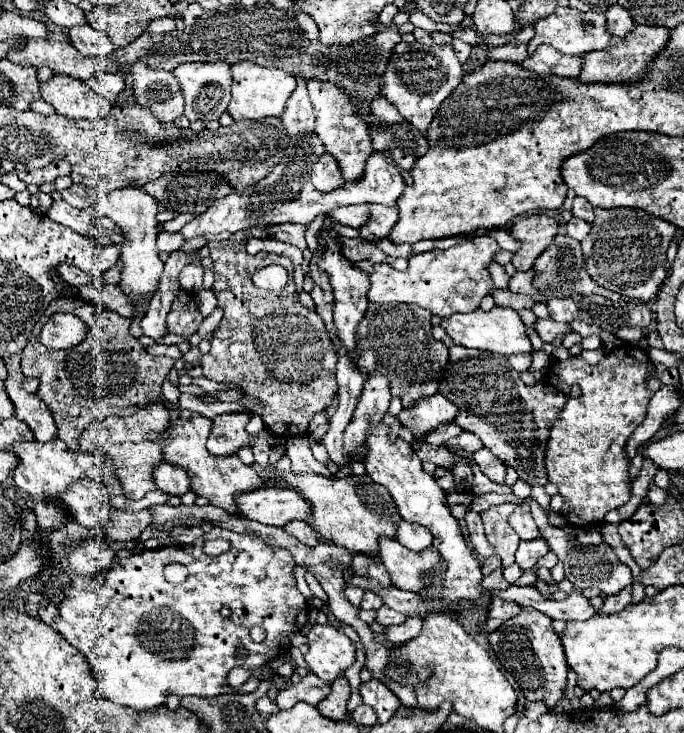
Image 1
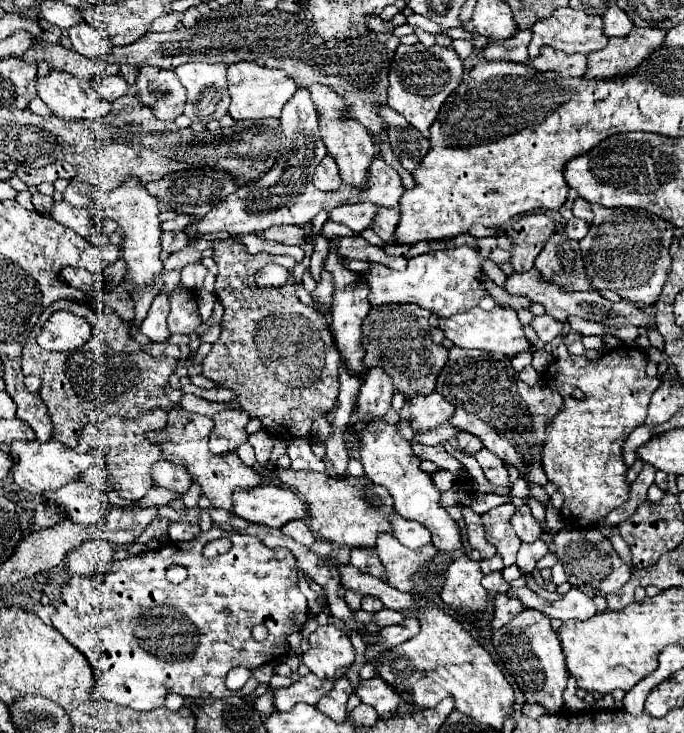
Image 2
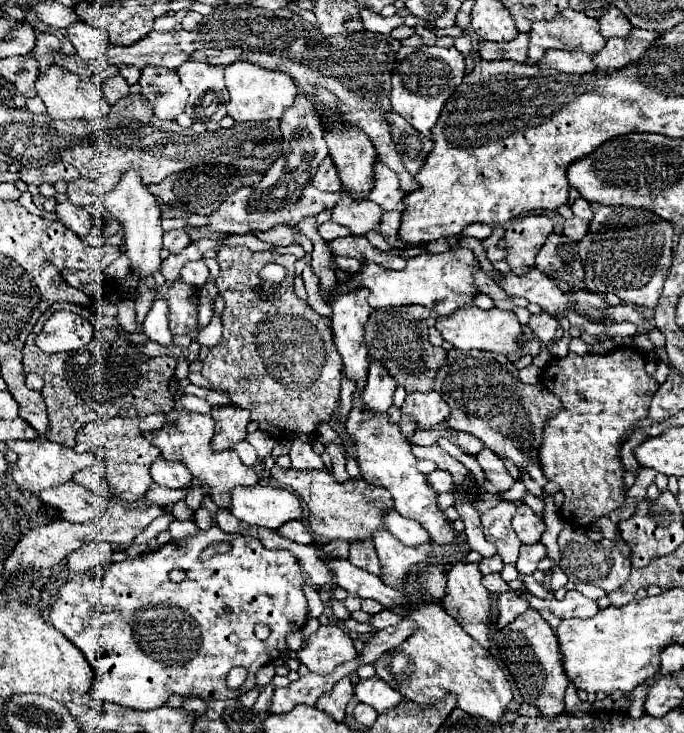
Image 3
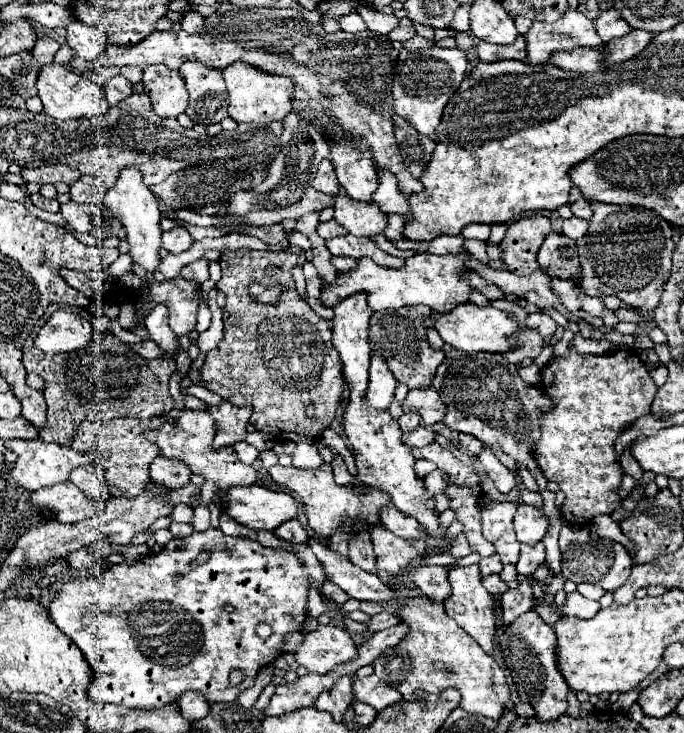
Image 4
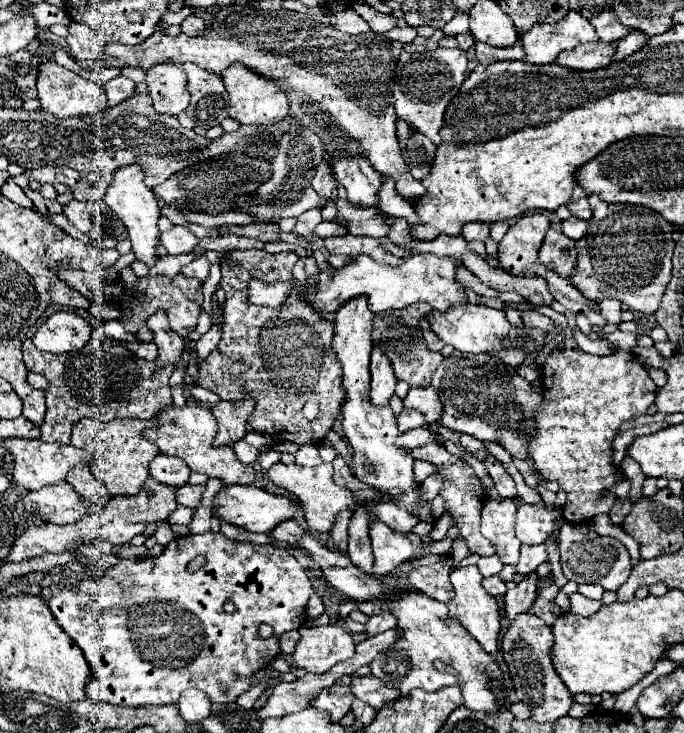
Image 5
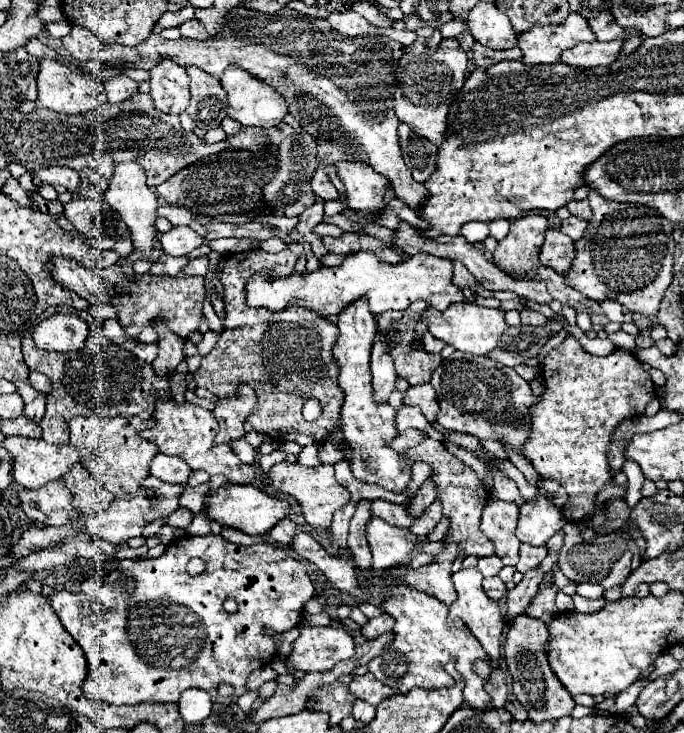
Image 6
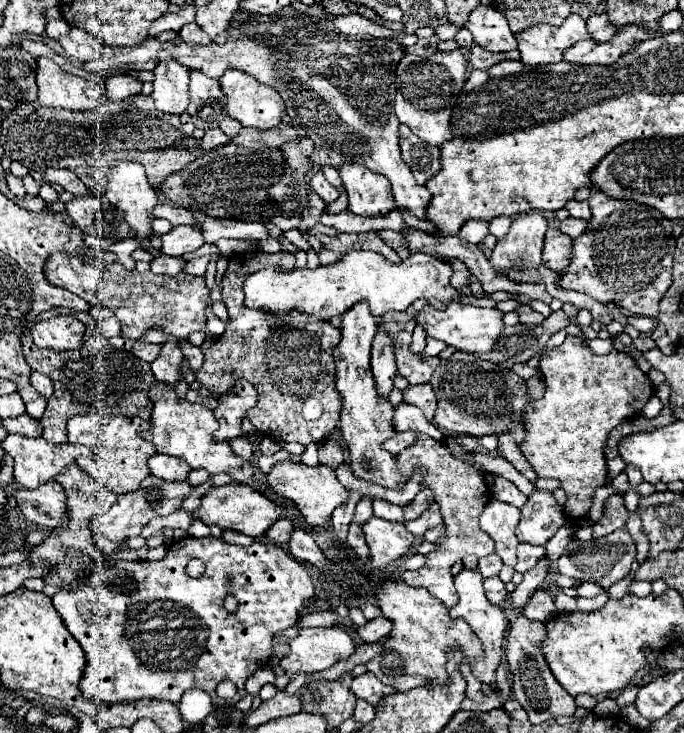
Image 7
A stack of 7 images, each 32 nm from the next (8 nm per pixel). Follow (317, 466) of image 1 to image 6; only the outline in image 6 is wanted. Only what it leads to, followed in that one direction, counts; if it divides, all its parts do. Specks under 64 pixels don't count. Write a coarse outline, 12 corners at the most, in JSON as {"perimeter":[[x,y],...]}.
{"perimeter":[[316,444],[302,450],[300,462],[306,466],[320,464]]}

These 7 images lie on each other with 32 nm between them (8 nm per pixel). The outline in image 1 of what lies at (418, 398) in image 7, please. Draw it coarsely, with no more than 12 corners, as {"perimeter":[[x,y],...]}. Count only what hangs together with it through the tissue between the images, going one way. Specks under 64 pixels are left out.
{"perimeter":[[442,394],[416,400],[400,422],[422,438],[448,424],[458,408]]}

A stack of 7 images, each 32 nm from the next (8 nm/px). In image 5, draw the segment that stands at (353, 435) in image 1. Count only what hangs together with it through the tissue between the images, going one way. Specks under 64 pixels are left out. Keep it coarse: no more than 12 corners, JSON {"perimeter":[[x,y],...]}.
{"perimeter":[[378,346],[372,350],[372,402],[384,406],[398,380],[390,358]]}

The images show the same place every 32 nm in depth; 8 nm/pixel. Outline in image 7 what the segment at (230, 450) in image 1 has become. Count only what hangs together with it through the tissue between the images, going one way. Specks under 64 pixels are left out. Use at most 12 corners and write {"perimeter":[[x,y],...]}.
{"perimeter":[[236,380],[218,398],[214,440],[240,436],[240,422],[256,404],[256,388]]}

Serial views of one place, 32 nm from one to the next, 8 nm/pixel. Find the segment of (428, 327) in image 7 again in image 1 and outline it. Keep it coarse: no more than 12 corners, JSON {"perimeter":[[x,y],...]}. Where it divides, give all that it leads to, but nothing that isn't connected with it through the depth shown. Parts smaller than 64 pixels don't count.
{"perimeter":[[494,306],[440,326],[464,348],[532,352],[518,312]]}

